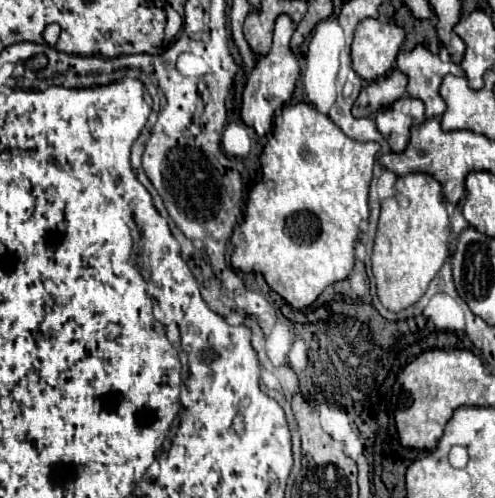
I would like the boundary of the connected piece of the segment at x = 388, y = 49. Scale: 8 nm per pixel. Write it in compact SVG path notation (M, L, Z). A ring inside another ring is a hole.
M373 18L361 20L355 28L355 38L351 44L351 60L353 60L355 74L369 82L387 74L393 68L393 62L397 58L397 52L403 40L405 40L405 30L395 24L381 24L379 20L373 20Z

